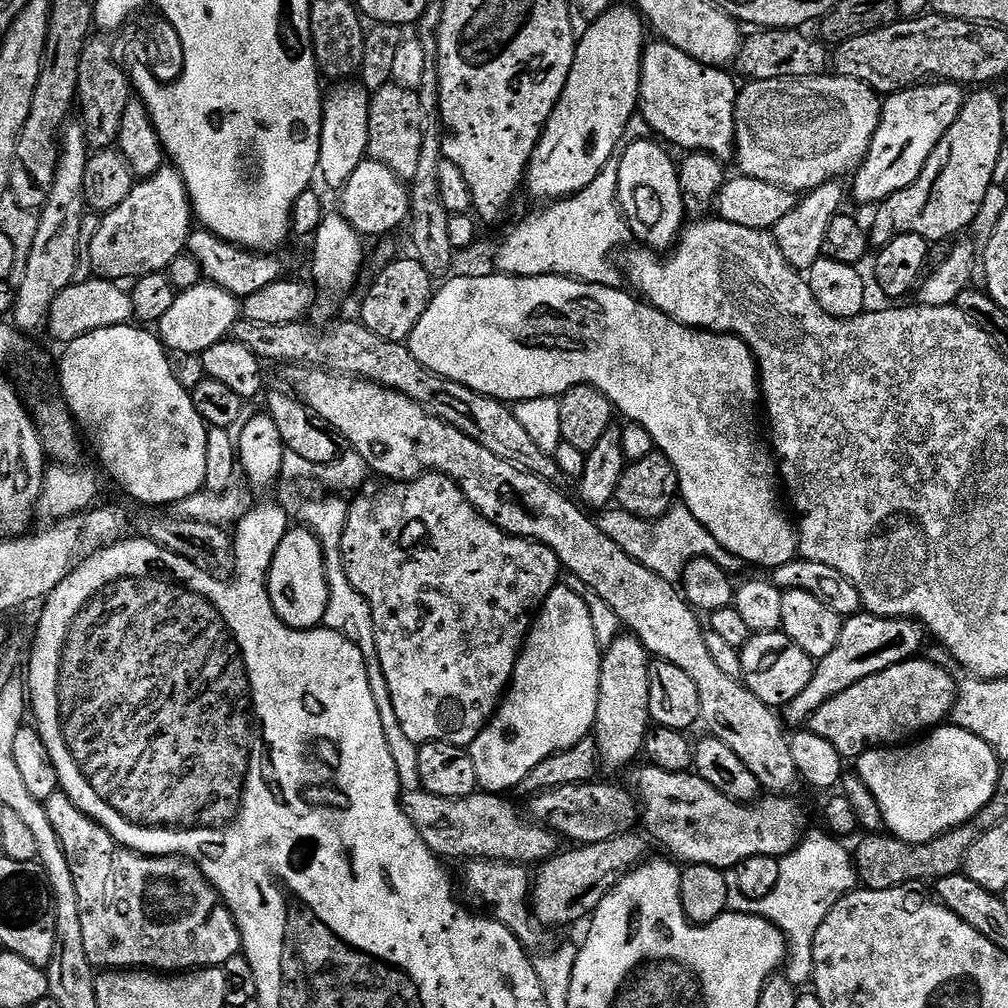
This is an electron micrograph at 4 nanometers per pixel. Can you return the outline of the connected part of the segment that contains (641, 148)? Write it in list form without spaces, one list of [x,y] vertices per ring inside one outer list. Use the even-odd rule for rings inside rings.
[[[636,140],[628,149],[625,147],[618,156],[620,170],[617,198],[620,209],[624,219],[627,220],[629,233],[633,237],[636,235],[640,240],[648,239],[647,241],[656,234],[655,230],[667,221],[667,217],[662,214],[665,197],[671,197],[674,190],[680,187],[680,170],[677,161],[675,159],[672,161],[671,154],[667,152],[669,149],[663,143],[652,140]]]

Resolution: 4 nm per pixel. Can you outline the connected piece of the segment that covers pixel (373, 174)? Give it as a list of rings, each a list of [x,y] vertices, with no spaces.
[[[365,158],[354,170],[350,182],[343,188],[344,207],[342,213],[350,226],[364,238],[384,236],[399,224],[407,225],[412,211],[410,188],[400,177],[395,176],[385,164]]]

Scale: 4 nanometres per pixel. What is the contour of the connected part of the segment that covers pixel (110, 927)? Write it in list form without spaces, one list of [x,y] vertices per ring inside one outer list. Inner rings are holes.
[[[63,790],[43,801],[43,806],[74,876],[84,949],[93,969],[110,970],[114,964],[120,964],[124,970],[212,970],[241,951],[240,929],[232,913],[224,906],[216,908],[217,893],[195,867],[183,868],[180,865],[183,863],[176,858],[156,858],[152,864],[144,864],[147,856],[118,845],[106,829],[85,816]],[[148,876],[160,882],[166,882],[171,876],[181,880],[185,884],[183,895],[188,900],[188,908],[192,908],[192,920],[180,920],[180,924],[148,924],[148,920],[144,920],[144,908],[140,908],[140,896],[144,896],[144,880],[148,880]]]

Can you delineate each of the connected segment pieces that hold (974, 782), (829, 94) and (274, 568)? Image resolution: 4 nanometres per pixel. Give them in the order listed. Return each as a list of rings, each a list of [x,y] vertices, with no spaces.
[[[955,726],[937,727],[915,742],[873,748],[864,753],[859,764],[858,775],[882,810],[884,828],[895,839],[908,844],[928,844],[944,832],[951,832],[967,820],[974,819],[988,805],[990,798],[994,798],[1002,767],[1000,757],[989,744],[965,728]]]
[[[753,80],[745,83],[745,88],[739,89],[736,97],[736,108],[738,109],[738,135],[735,137],[735,147],[740,147],[740,168],[739,171],[743,175],[761,180],[767,184],[773,184],[779,188],[787,188],[793,194],[804,194],[809,190],[822,186],[828,181],[835,181],[837,178],[843,177],[843,172],[851,173],[854,169],[863,164],[863,160],[868,155],[869,146],[872,145],[873,134],[876,132],[878,118],[875,113],[866,115],[866,100],[863,94],[856,90],[846,88],[840,91],[838,85],[832,85],[829,90],[814,91],[802,90],[799,85],[781,86],[776,82],[766,80]]]
[[[285,531],[273,556],[268,570],[268,583],[275,610],[284,623],[291,628],[311,629],[323,625],[328,606],[328,589],[330,578],[324,573],[324,555],[321,543],[310,534],[299,536],[296,532]]]

